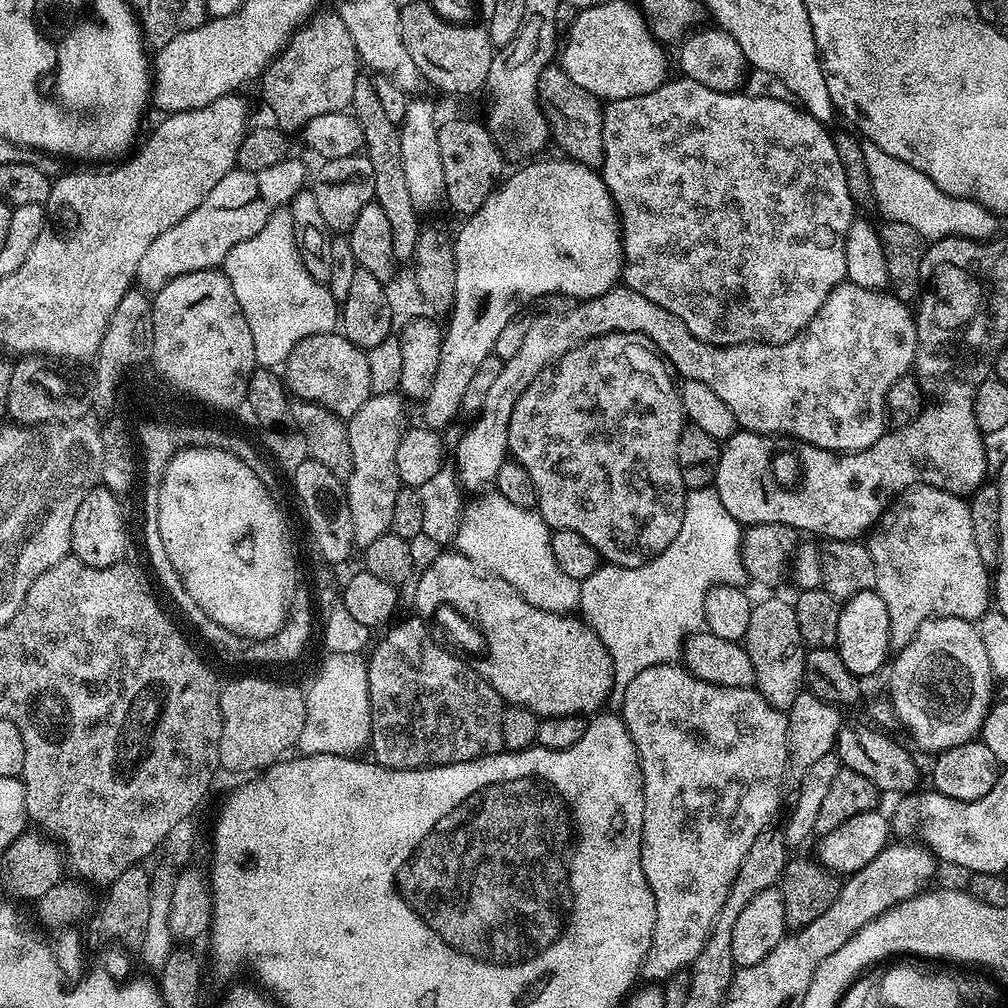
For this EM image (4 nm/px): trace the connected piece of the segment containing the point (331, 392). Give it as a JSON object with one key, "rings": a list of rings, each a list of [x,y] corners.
{"rings":[[[339,331],[308,336],[290,354],[282,366],[282,379],[293,397],[310,400],[328,408],[335,416],[358,414],[374,394],[370,386],[370,362],[367,351],[347,340]]]}

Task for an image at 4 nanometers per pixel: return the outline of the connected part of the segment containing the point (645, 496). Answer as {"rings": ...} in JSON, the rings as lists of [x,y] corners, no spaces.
{"rings":[[[611,332],[593,340],[587,340],[582,346],[570,350],[561,360],[556,361],[530,386],[526,386],[526,394],[518,398],[518,406],[514,406],[514,414],[510,414],[508,427],[508,451],[511,459],[530,474],[536,491],[536,503],[540,517],[546,521],[549,529],[574,530],[574,534],[582,534],[590,546],[599,554],[601,561],[617,564],[623,568],[637,568],[650,563],[655,556],[662,554],[670,542],[674,542],[678,530],[682,530],[684,517],[684,497],[686,489],[682,482],[682,474],[678,470],[678,434],[682,434],[686,417],[680,401],[680,389],[677,381],[672,381],[673,373],[669,365],[658,355],[648,339],[637,332]]]}

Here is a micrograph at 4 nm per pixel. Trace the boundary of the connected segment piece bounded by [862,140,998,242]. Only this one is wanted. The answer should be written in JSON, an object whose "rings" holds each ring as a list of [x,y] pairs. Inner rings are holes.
{"rings":[[[864,140],[862,143],[862,154],[866,154],[866,166],[870,166],[870,182],[874,186],[874,198],[876,199],[876,207],[882,213],[885,212],[885,217],[894,222],[906,222],[906,226],[914,226],[914,230],[918,230],[918,234],[922,234],[925,241],[931,242],[933,240],[944,240],[947,236],[966,236],[970,240],[986,240],[997,235],[996,220],[998,220],[997,213],[991,212],[984,205],[978,203],[976,200],[967,200],[965,196],[951,196],[943,192],[939,186],[935,184],[922,170],[914,170],[914,166],[910,166],[906,162],[902,162],[898,158],[894,158],[894,154],[886,154],[886,150],[882,150],[882,146],[878,146],[874,142]]]}

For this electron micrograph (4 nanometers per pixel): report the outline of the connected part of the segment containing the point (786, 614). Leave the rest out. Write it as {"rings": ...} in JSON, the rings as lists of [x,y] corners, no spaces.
{"rings":[[[772,596],[769,600],[757,599],[752,606],[750,614],[750,627],[746,630],[742,641],[746,654],[750,654],[750,662],[754,662],[754,674],[756,675],[755,689],[770,702],[779,712],[787,713],[790,706],[794,706],[794,698],[798,698],[800,693],[805,691],[804,682],[804,654],[806,645],[802,634],[798,630],[798,618],[795,607],[778,597]]]}

